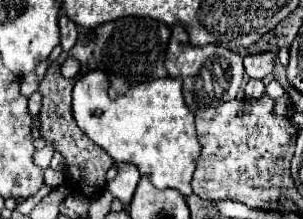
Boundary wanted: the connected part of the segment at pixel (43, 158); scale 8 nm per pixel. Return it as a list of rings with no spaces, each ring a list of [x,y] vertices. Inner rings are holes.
[[[50,144],[50,146],[44,146],[40,148],[36,154],[34,154],[34,162],[40,166],[40,168],[48,168],[50,160],[52,160],[52,154],[56,152],[56,148]]]

